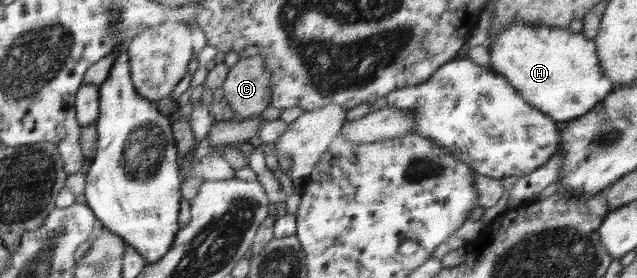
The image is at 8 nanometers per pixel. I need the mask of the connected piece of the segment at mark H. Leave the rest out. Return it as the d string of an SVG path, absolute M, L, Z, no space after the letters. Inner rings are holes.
M508 22L506 30L502 30L488 43L491 71L504 76L517 90L517 94L534 108L548 114L550 119L568 122L577 119L601 103L616 88L612 79L606 77L602 67L598 65L596 43L593 39L587 39L582 33L574 33L568 28L528 24L518 26L518 24L522 22Z

